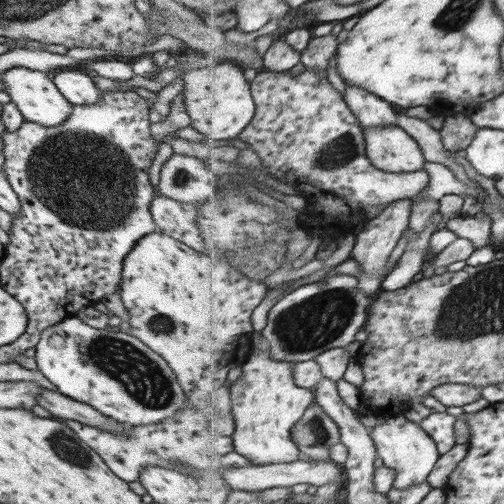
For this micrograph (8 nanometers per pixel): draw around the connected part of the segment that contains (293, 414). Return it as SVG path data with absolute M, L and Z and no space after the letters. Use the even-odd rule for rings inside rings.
M264 344L260 349L250 351L242 375L231 380L226 388L226 403L236 418L236 429L230 436L228 448L246 456L253 465L292 463L303 459L293 430L316 402L316 394L312 389L297 386L295 365L289 361L275 360L270 348Z

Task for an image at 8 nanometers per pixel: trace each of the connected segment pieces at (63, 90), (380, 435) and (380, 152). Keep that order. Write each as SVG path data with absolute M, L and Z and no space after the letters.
M58 70L52 81L69 104L89 106L95 104L101 98L101 91L95 87L89 74L81 74L70 70Z
M404 413L382 417L383 423L374 426L372 439L378 448L378 456L385 466L396 470L394 486L396 489L406 489L414 484L427 484L430 472L438 464L441 453L438 444L420 423L409 420Z
M399 125L364 129L366 153L384 172L419 172L426 158L419 143Z

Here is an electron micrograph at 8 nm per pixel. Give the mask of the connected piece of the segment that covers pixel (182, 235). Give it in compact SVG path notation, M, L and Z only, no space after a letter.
M156 195L150 202L150 215L159 232L187 244L189 248L209 254L209 250L203 246L201 236L197 232L195 220L198 208L203 202L185 204L176 200Z

